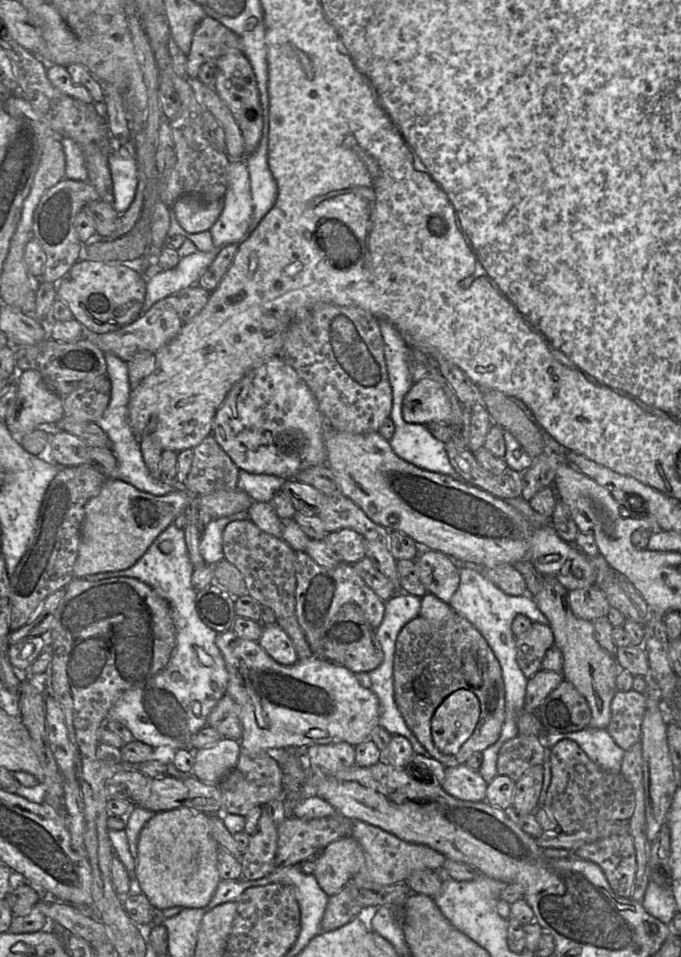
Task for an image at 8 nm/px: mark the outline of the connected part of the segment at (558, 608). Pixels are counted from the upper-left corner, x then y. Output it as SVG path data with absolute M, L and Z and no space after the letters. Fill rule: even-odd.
M545 576L544 587L533 596L547 617L554 634L554 644L563 654L563 678L571 682L586 699L590 710L590 728L607 729L611 720L611 702L616 694L619 666L613 655L605 651L595 638L593 622L574 615L568 603L568 590L554 577Z

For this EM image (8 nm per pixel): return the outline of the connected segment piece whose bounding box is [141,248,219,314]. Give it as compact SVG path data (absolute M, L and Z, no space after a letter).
M218 248L208 252L196 251L180 258L174 268L156 270L152 273L147 278L141 314L146 313L157 301L196 285L203 272L216 258L218 252Z

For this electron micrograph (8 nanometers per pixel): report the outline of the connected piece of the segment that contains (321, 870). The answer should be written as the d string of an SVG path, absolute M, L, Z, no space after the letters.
M346 836L329 843L319 853L313 874L331 897L345 887L364 865L362 847L352 836Z

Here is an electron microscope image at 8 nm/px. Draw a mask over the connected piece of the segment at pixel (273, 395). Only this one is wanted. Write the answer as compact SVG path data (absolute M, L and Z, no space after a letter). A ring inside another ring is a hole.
M272 357L246 373L226 395L213 419L212 435L240 469L293 479L302 470L325 465L326 421L295 369Z

